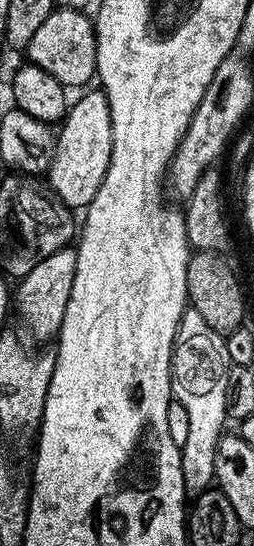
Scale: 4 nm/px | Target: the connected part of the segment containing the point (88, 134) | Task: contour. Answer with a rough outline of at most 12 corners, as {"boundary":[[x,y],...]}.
{"boundary":[[107,93],[68,106],[45,179],[54,198],[85,209],[113,149]]}

